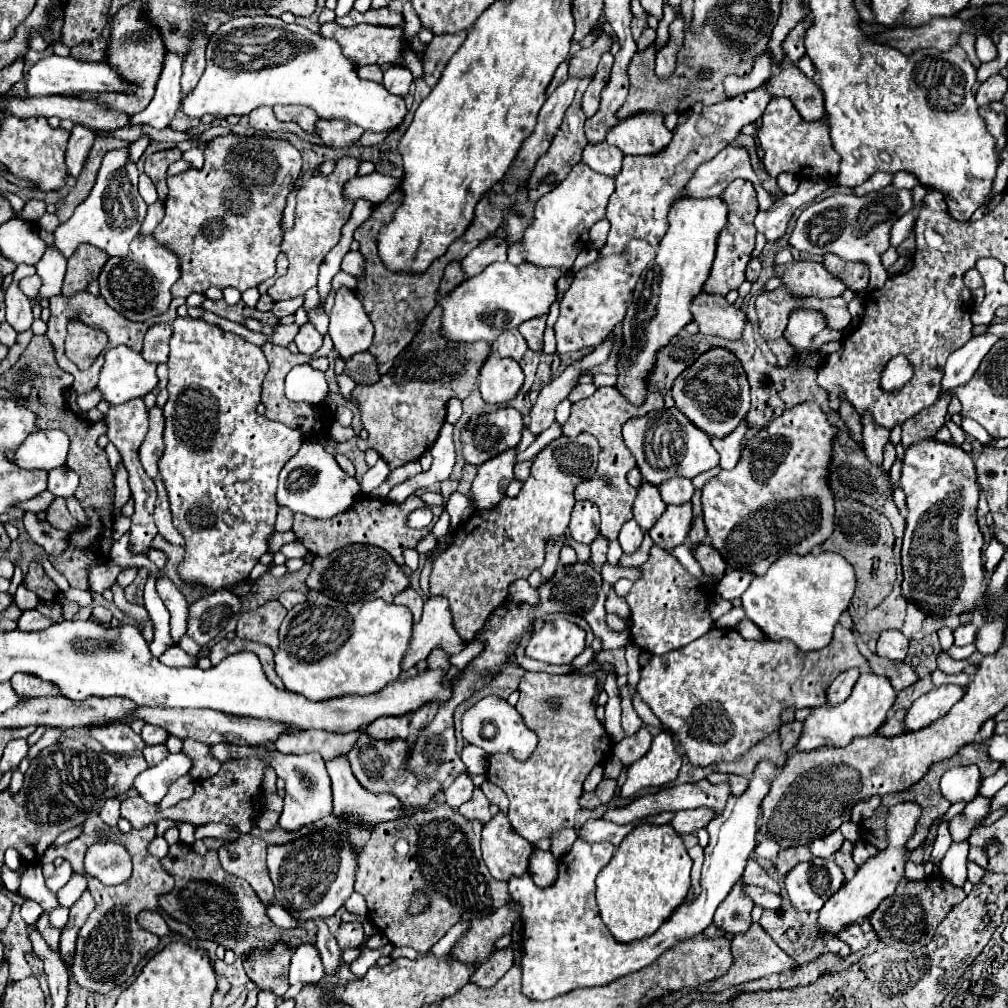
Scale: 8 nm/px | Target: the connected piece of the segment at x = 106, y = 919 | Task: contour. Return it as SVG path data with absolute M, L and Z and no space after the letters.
M98 815L90 816L84 822L82 834L78 838L61 846L51 845L41 858L41 863L45 864L61 857L72 863L74 872L84 873L83 861L86 850L96 842L113 841L124 844L132 856L134 872L132 872L132 878L126 880L124 884L104 886L100 882L88 882L88 892L92 894L96 908L92 910L86 924L78 932L74 964L70 968L72 978L88 992L108 994L112 988L128 982L134 976L138 962L150 950L154 950L160 942L160 938L156 934L144 930L138 924L138 914L144 910L158 912L160 910L158 898L162 894L170 894L174 888L174 878L166 870L162 872L160 860L148 852L148 844L154 840L154 836L156 836L154 824L150 824L148 828L142 828L142 830L132 830L128 834L122 834L118 828L106 826Z

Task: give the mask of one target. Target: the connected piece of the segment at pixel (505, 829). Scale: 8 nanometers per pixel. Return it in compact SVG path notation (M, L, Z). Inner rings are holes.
M498 812L490 822L484 824L484 828L482 828L482 854L484 854L484 862L490 870L490 874L496 880L508 882L512 876L526 874L528 872L528 860L530 860L532 852L534 852L534 846L510 828L506 814Z

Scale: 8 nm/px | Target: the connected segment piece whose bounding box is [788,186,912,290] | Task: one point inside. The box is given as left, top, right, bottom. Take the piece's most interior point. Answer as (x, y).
(855, 228)

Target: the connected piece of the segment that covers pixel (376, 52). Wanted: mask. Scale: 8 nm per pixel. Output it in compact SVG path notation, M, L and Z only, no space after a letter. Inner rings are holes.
M328 22L328 24L322 24L320 26L320 36L324 38L334 38L340 48L342 48L342 54L352 60L356 66L366 66L366 64L392 64L392 66L404 66L404 58L402 54L406 50L412 50L418 60L422 60L424 56L424 50L426 50L426 44L420 44L418 38L414 40L406 40L404 36L404 24L400 26L372 26L372 24L358 24L358 26L352 26L352 28L342 28L338 26L336 22Z

